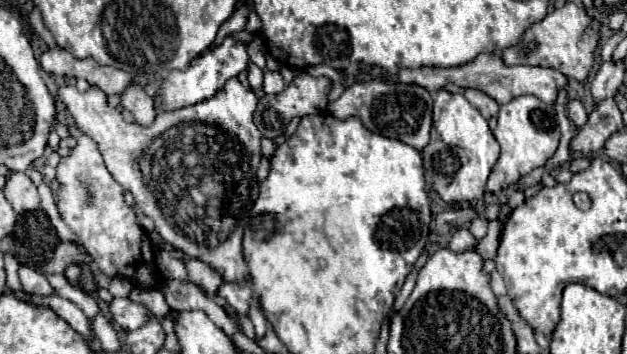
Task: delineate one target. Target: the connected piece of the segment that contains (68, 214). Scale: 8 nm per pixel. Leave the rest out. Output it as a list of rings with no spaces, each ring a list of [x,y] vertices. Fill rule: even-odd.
[[[70,128],[70,136],[74,136],[78,140],[78,144],[76,144],[76,148],[72,150],[72,154],[68,158],[60,160],[60,164],[56,168],[56,180],[60,182],[58,212],[60,212],[62,220],[82,240],[84,248],[90,252],[90,256],[94,258],[94,262],[100,266],[102,272],[106,272],[108,276],[128,278],[134,284],[140,284],[140,286],[146,286],[146,288],[154,286],[156,284],[156,262],[154,262],[152,244],[150,244],[146,232],[140,228],[140,224],[136,220],[136,214],[124,202],[126,190],[108,172],[98,146],[82,130]]]

